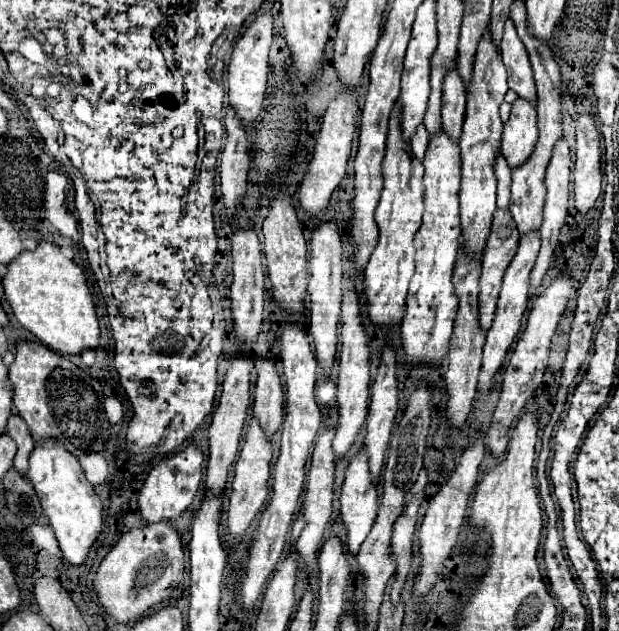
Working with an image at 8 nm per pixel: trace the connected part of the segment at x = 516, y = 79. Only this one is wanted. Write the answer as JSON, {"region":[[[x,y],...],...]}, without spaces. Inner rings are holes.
{"region":[[[508,19],[504,37],[502,37],[502,59],[508,69],[508,87],[518,93],[520,99],[530,101],[532,105],[538,103],[538,95],[534,89],[534,75],[530,67],[530,59],[526,53],[524,43],[516,35],[514,23]]]}

